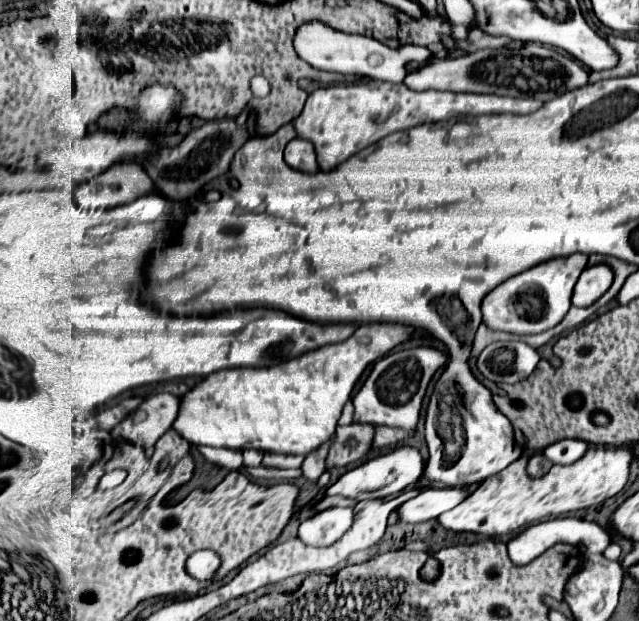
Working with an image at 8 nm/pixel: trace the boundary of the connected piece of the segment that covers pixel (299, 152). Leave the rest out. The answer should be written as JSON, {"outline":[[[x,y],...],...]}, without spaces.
{"outline":[[[293,138],[287,148],[285,148],[285,162],[291,168],[303,170],[303,172],[317,172],[317,158],[315,158],[315,148],[311,142],[303,138]]]}

